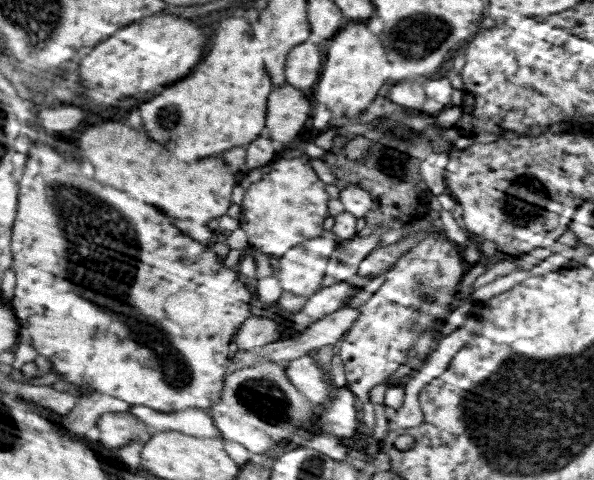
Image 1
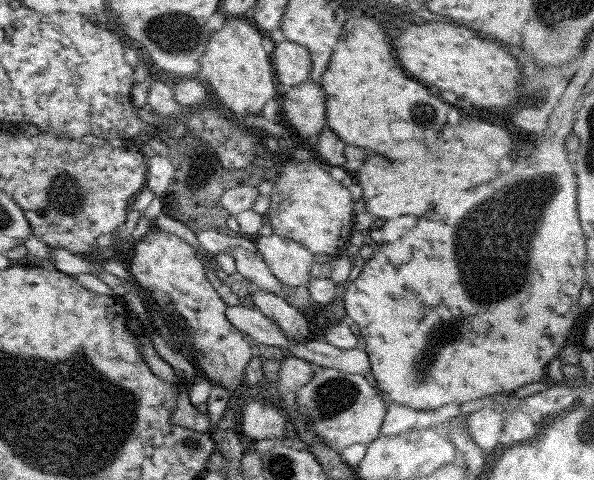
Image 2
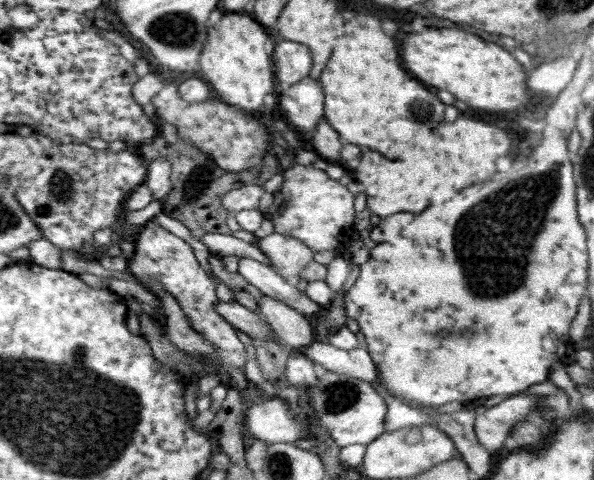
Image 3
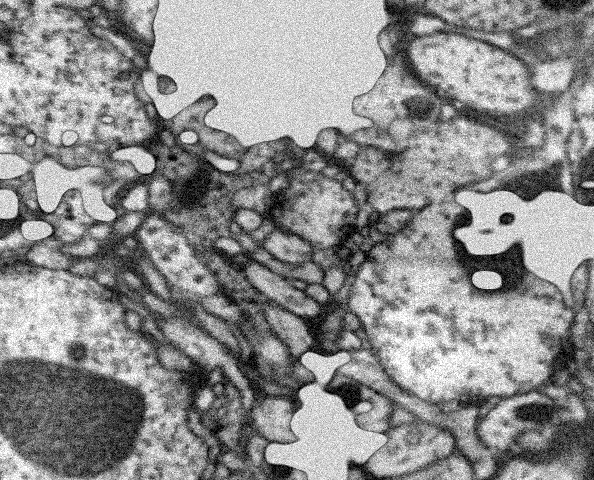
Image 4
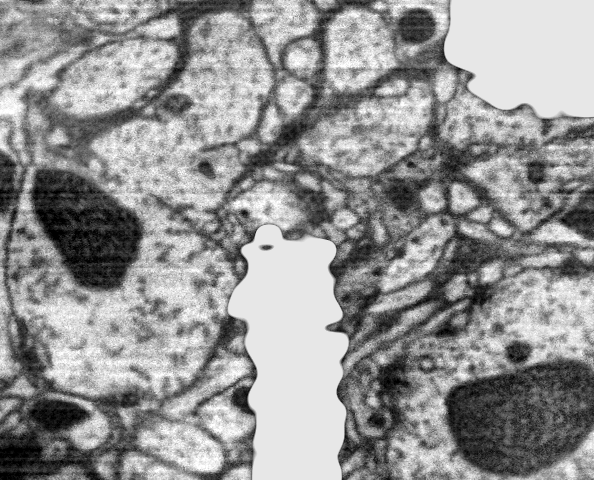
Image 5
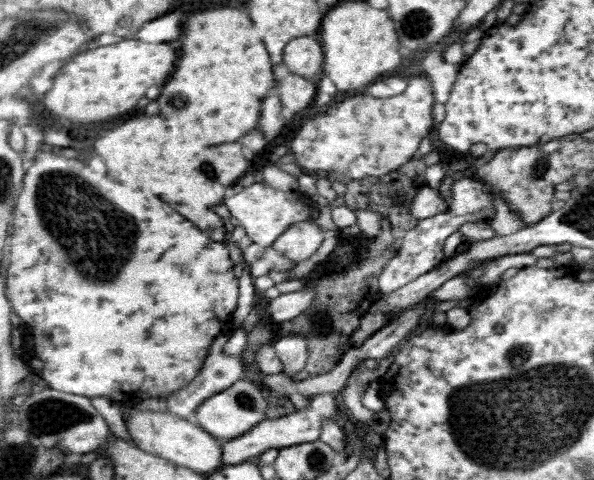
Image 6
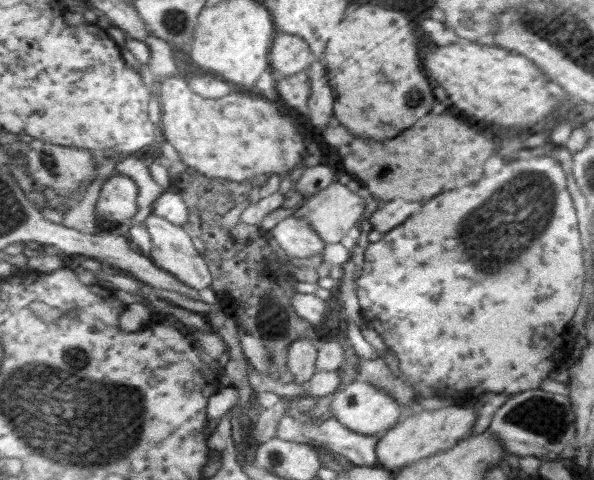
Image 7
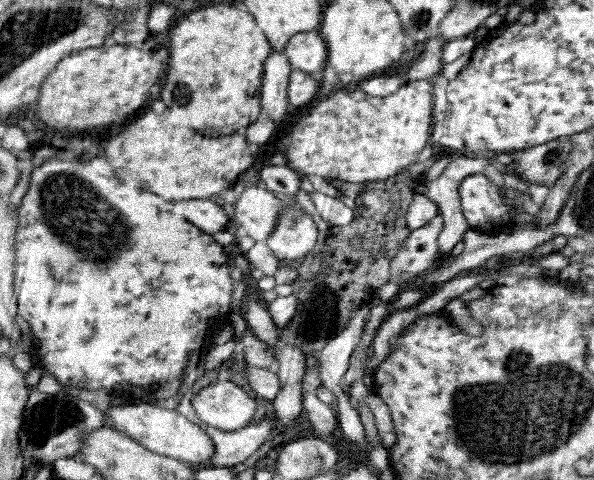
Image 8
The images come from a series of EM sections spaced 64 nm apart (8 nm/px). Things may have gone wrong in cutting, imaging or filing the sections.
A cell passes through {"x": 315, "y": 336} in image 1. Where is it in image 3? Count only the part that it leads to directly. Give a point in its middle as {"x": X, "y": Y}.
{"x": 356, "y": 363}

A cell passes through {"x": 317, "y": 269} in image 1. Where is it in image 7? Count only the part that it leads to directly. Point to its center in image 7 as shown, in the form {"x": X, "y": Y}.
{"x": 296, "y": 238}

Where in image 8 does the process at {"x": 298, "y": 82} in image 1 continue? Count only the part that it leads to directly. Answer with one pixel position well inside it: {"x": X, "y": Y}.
{"x": 307, "y": 53}

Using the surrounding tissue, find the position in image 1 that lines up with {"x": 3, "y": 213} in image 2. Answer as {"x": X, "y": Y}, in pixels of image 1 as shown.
{"x": 590, "y": 213}

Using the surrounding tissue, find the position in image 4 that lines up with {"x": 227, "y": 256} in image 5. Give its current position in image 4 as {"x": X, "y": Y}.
{"x": 366, "y": 256}

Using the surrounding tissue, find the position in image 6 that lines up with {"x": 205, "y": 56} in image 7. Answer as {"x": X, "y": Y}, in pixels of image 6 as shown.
{"x": 388, "y": 56}

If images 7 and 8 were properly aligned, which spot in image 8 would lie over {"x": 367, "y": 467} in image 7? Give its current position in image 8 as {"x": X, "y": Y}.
{"x": 226, "y": 467}

